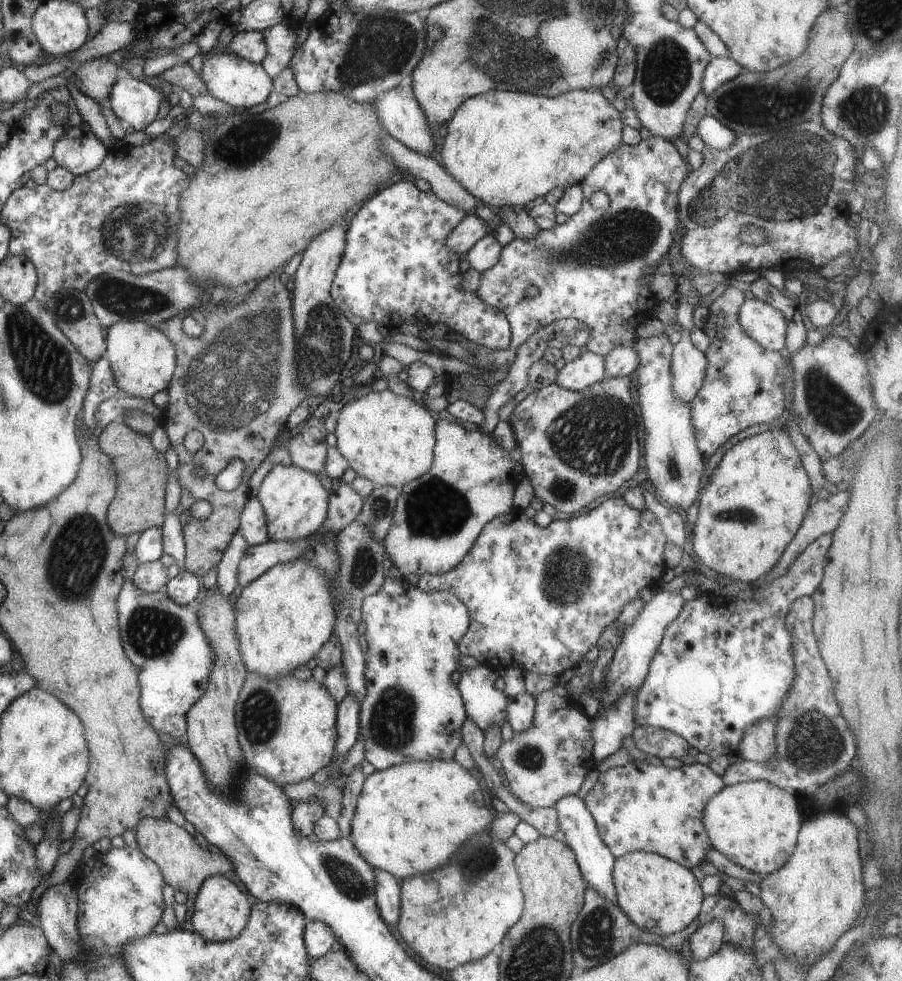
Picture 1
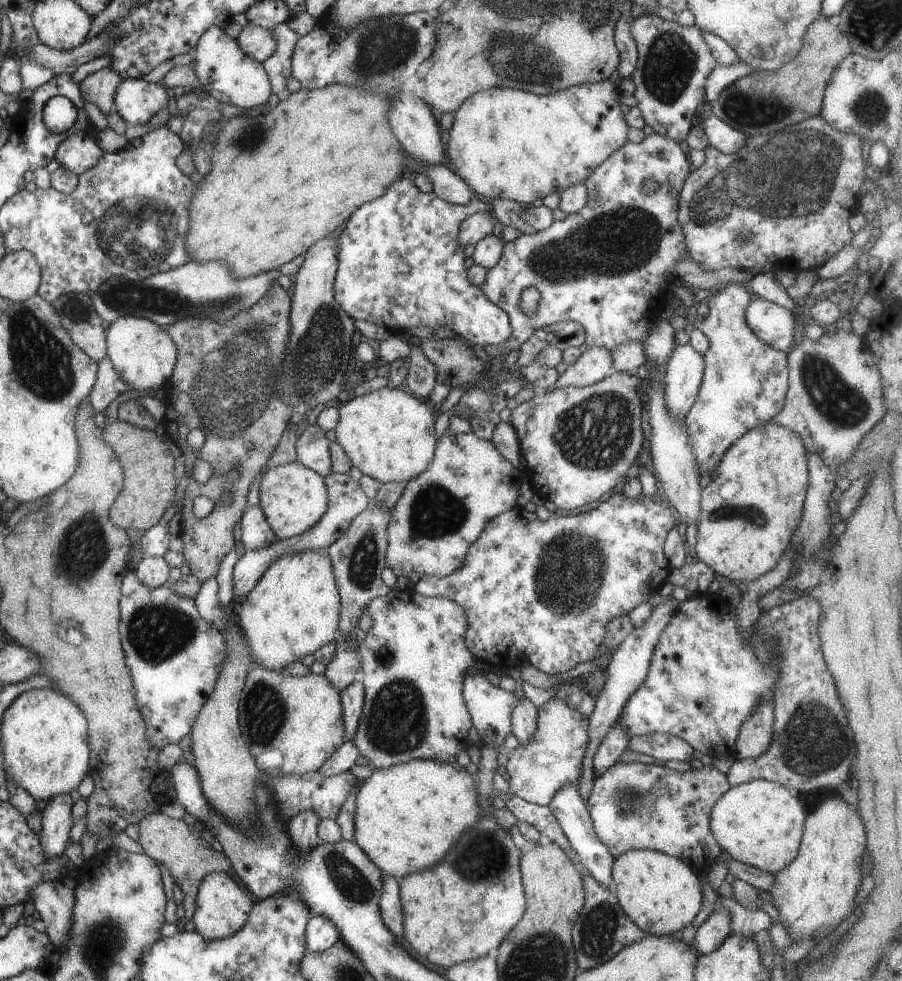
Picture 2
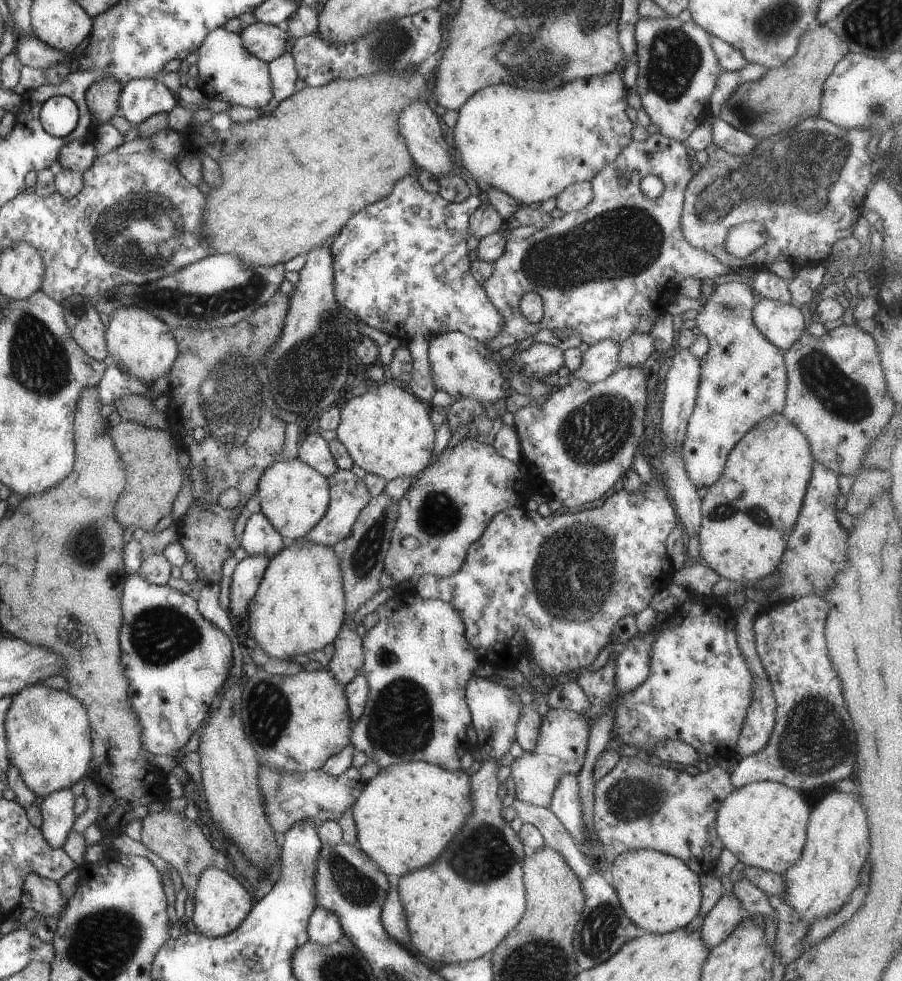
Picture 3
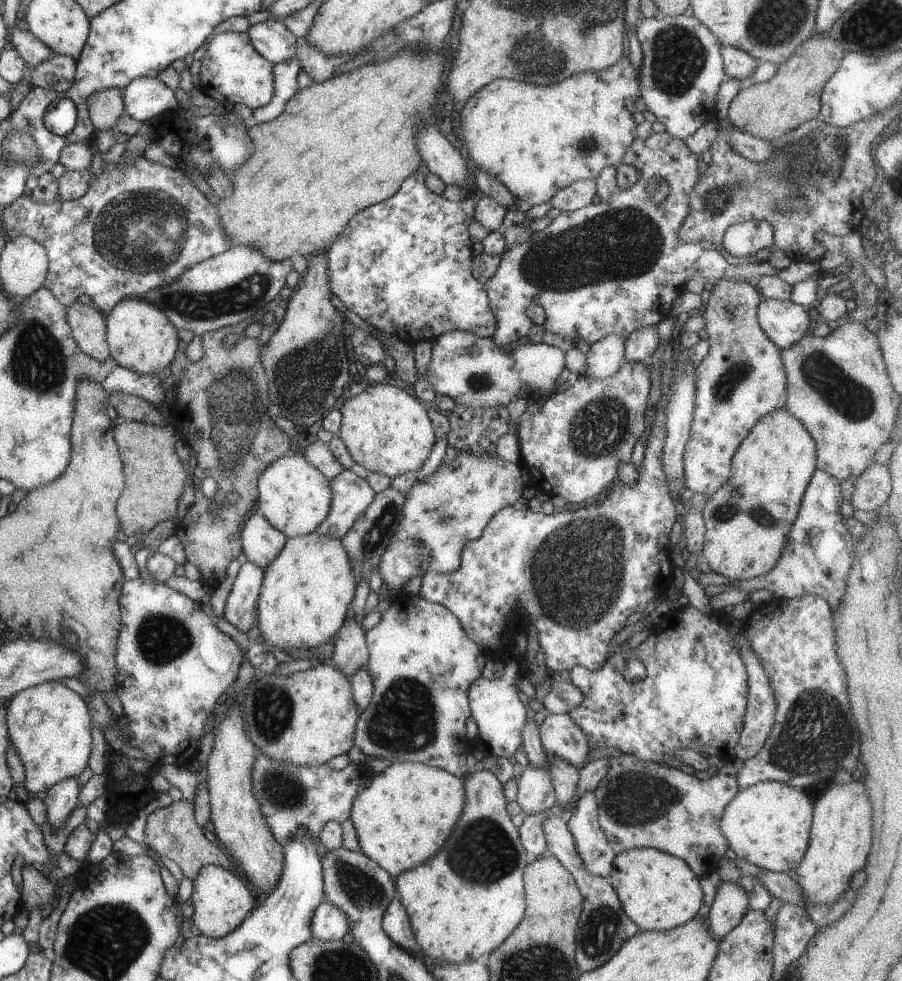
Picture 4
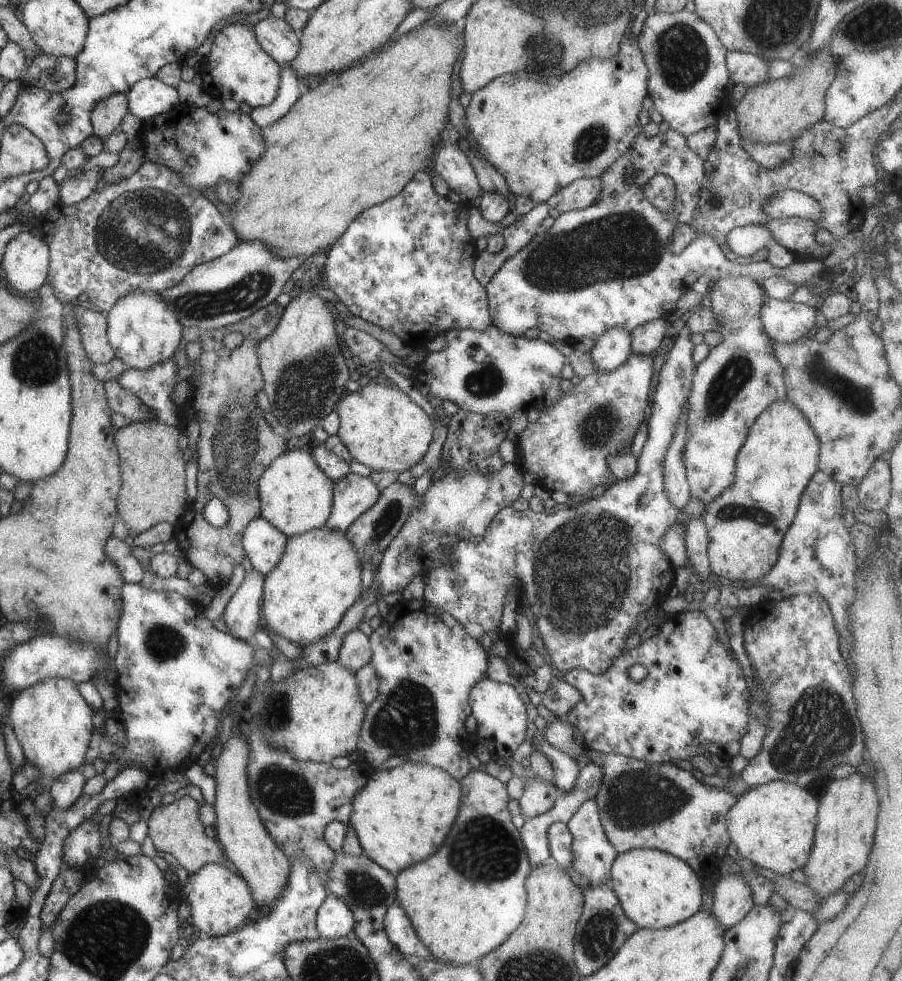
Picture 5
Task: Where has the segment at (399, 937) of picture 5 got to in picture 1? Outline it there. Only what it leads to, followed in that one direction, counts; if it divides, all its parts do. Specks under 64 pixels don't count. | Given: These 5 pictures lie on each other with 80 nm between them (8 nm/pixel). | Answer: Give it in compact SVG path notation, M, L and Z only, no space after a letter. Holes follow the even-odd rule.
M374 869L375 898L383 922L396 928L400 913L400 880L381 869Z

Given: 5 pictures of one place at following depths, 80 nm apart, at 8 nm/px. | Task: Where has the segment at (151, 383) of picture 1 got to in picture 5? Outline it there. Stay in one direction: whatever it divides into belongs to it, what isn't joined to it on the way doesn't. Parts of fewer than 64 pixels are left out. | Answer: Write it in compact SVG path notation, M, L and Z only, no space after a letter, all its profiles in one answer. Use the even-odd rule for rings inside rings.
M129 292L118 298L111 305L106 315L106 337L109 346L114 350L114 358L121 360L129 369L147 369L155 364L172 358L172 355L181 340L182 328L179 322L169 312L156 292Z

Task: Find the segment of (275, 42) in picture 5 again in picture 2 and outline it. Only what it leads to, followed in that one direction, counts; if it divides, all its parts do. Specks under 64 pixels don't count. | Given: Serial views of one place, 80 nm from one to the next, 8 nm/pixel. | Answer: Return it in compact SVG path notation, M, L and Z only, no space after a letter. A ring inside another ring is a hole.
M249 23L241 29L235 40L241 52L260 63L269 58L276 47L271 29Z

